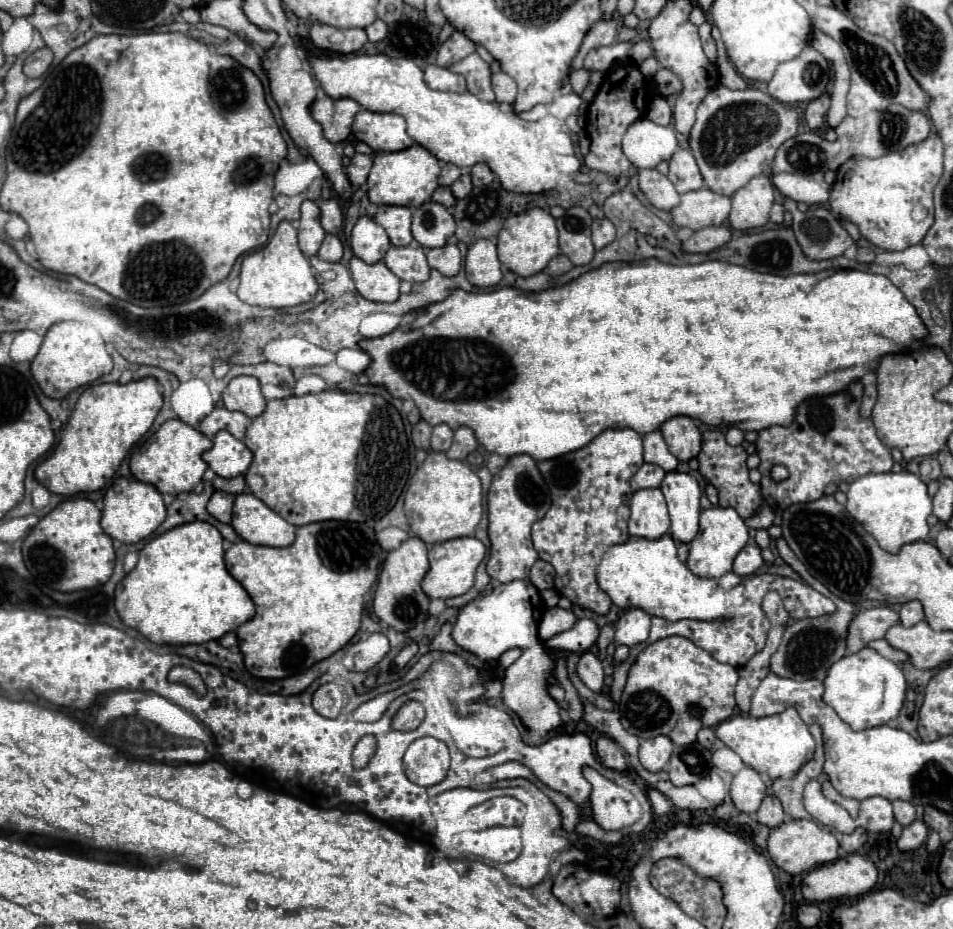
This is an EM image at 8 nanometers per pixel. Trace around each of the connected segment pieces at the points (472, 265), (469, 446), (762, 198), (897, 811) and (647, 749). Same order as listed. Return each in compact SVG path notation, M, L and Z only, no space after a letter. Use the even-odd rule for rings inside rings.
M478 240L466 254L466 278L474 286L496 286L502 280L496 244L492 240Z
M462 426L454 432L454 442L452 442L450 450L446 452L446 456L452 460L464 460L476 446L478 446L478 442L476 442L474 432L468 426Z
M762 174L752 178L732 196L730 210L730 228L732 230L750 230L760 228L770 220L770 208L774 204L774 184L770 176Z
M896 800L892 802L894 804L894 816L896 816L896 822L902 824L902 826L908 826L914 822L916 818L916 810L910 802L904 802L904 800Z
M656 736L640 742L640 762L650 772L660 772L666 768L672 756L674 744L668 736Z

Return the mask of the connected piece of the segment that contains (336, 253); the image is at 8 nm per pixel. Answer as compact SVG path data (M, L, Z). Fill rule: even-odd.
M328 234L328 236L324 238L320 250L318 250L318 258L320 258L320 260L326 260L326 262L340 262L342 252L344 252L344 248L342 248L340 238L334 236L334 234Z

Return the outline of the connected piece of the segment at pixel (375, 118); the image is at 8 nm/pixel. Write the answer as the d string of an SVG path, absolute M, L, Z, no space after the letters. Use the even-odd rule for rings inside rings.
M360 110L354 118L352 132L376 152L398 152L414 144L414 140L406 134L406 120L400 114Z

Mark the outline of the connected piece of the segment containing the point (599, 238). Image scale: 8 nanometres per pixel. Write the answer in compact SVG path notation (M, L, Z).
M600 218L600 220L592 222L592 242L594 242L596 250L610 244L614 240L614 236L616 236L616 228L614 228L614 224L610 220Z

